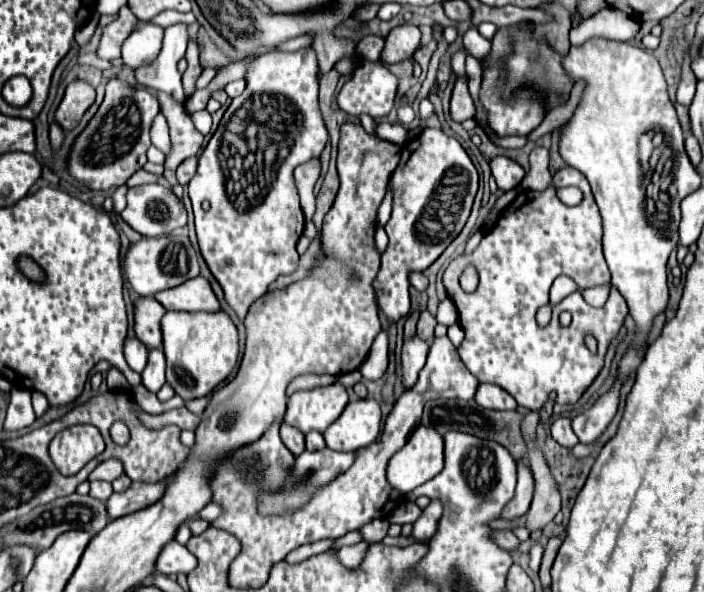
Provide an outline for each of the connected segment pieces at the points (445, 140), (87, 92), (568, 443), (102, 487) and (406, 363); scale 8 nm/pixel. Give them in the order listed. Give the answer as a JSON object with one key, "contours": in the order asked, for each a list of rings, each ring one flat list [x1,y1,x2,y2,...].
{"contours":[[[425,128,401,148,401,162,391,174,393,212,385,224,389,246,381,256,375,294,381,310,397,322,409,314,409,272,429,268,463,230,477,192,477,170,463,146,437,128]],[[73,80,67,86,65,96,55,112,55,120,61,124,63,130,71,130,77,126,77,122,93,102,95,88,91,88,91,84,87,84,85,80]],[[563,416,555,418,555,422,551,424,551,436,565,448,573,448,579,442,571,428,571,418,563,418]],[[91,482,91,492,89,492,89,496,97,498,97,500,105,500,105,498,109,498,111,494,113,494,113,488,111,488,109,482]],[[417,334,405,340,405,344,403,344,403,352,401,352,405,388,409,388,409,386,415,384,419,370,425,366,427,352,429,352,429,342,421,340]]]}

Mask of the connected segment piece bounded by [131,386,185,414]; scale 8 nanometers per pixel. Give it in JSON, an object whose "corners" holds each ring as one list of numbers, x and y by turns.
{"corners":[[137,386,131,390,135,402,139,402,139,406,147,412,147,414,161,414,161,412,169,412,171,408,181,408,185,402,179,396,173,396,167,402,161,402,153,392,145,390,143,386]]}

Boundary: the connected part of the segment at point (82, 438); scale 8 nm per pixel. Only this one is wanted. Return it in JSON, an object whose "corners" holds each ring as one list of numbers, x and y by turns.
{"corners":[[75,424,55,434,49,456,63,476,77,474,91,458,105,450,101,432,91,424]]}

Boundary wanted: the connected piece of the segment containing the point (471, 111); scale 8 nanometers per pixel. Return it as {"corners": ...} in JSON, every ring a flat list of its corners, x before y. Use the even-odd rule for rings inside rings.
{"corners":[[457,80,455,88,453,88,453,98,451,98,451,118,455,122,465,122,469,118,475,116,475,104,469,96,467,90,467,82,465,80]]}

